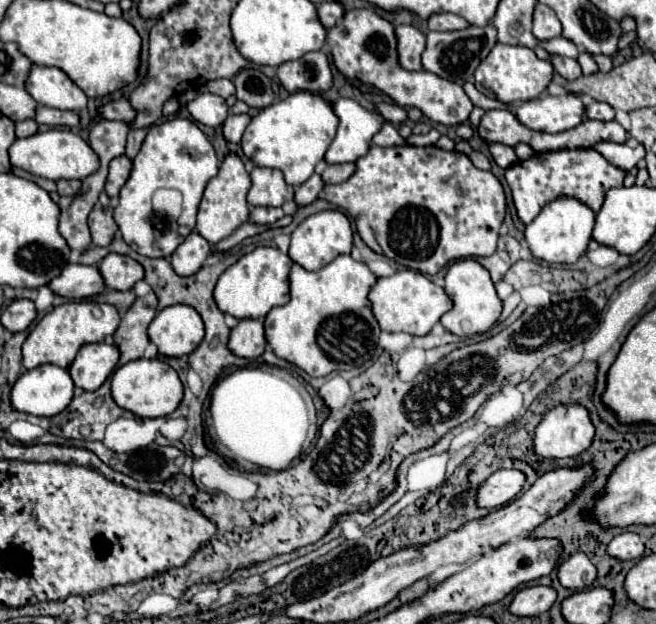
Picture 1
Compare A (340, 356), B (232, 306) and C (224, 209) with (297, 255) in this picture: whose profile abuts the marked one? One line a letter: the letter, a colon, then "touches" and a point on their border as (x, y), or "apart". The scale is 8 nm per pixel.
A: touches (323, 266)
B: touches (290, 258)
C: apart

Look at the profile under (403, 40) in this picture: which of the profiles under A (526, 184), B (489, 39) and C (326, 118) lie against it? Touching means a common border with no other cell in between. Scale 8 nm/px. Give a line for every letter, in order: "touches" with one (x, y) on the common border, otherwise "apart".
A: apart
B: touches (422, 52)
C: apart

